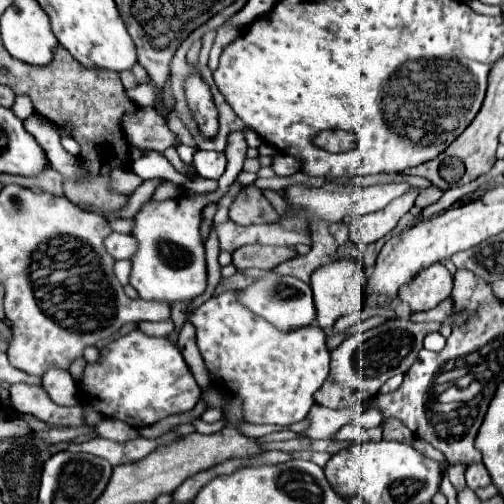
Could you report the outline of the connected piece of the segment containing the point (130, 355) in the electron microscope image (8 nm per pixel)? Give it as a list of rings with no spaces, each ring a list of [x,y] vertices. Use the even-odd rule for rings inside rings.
[[[138,329],[108,343],[100,353],[100,361],[86,365],[80,389],[82,399],[98,413],[120,419],[134,429],[154,425],[168,415],[186,413],[202,395],[180,349],[168,337],[148,337]]]

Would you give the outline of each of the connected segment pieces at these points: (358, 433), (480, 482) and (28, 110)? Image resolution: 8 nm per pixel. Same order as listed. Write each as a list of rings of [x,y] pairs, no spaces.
[[[346,425],[336,433],[336,439],[342,441],[352,441],[352,443],[362,443],[362,441],[380,441],[382,439],[382,425],[374,429],[360,429],[356,425]]]
[[[476,463],[476,465],[470,465],[470,467],[466,469],[466,483],[468,483],[468,487],[474,489],[474,491],[492,483],[490,473],[488,473],[488,469],[484,467],[484,463]]]
[[[20,95],[20,97],[16,97],[16,101],[14,101],[12,113],[14,113],[18,119],[26,119],[28,115],[32,115],[32,113],[34,113],[34,107],[32,107],[32,103],[30,103],[30,99],[28,99],[28,97]]]

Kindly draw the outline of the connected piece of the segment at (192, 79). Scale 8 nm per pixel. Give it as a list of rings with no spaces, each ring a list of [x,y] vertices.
[[[192,73],[186,83],[186,99],[188,105],[206,137],[214,137],[218,131],[218,121],[216,121],[216,107],[212,101],[212,93],[208,85],[200,79],[198,73]]]

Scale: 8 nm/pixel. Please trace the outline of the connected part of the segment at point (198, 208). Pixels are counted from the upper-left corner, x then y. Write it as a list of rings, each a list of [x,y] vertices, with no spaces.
[[[230,133],[226,141],[224,155],[228,159],[224,175],[218,179],[220,187],[214,193],[186,199],[176,197],[162,203],[148,201],[142,205],[142,209],[136,213],[136,225],[132,235],[138,239],[138,251],[132,257],[132,275],[130,285],[138,291],[138,295],[146,301],[162,301],[162,303],[178,303],[178,301],[192,301],[200,297],[206,291],[208,285],[208,273],[206,273],[206,251],[204,241],[200,235],[200,221],[202,221],[202,209],[210,201],[218,201],[234,183],[238,173],[242,171],[244,159],[246,159],[246,139],[244,133]]]

